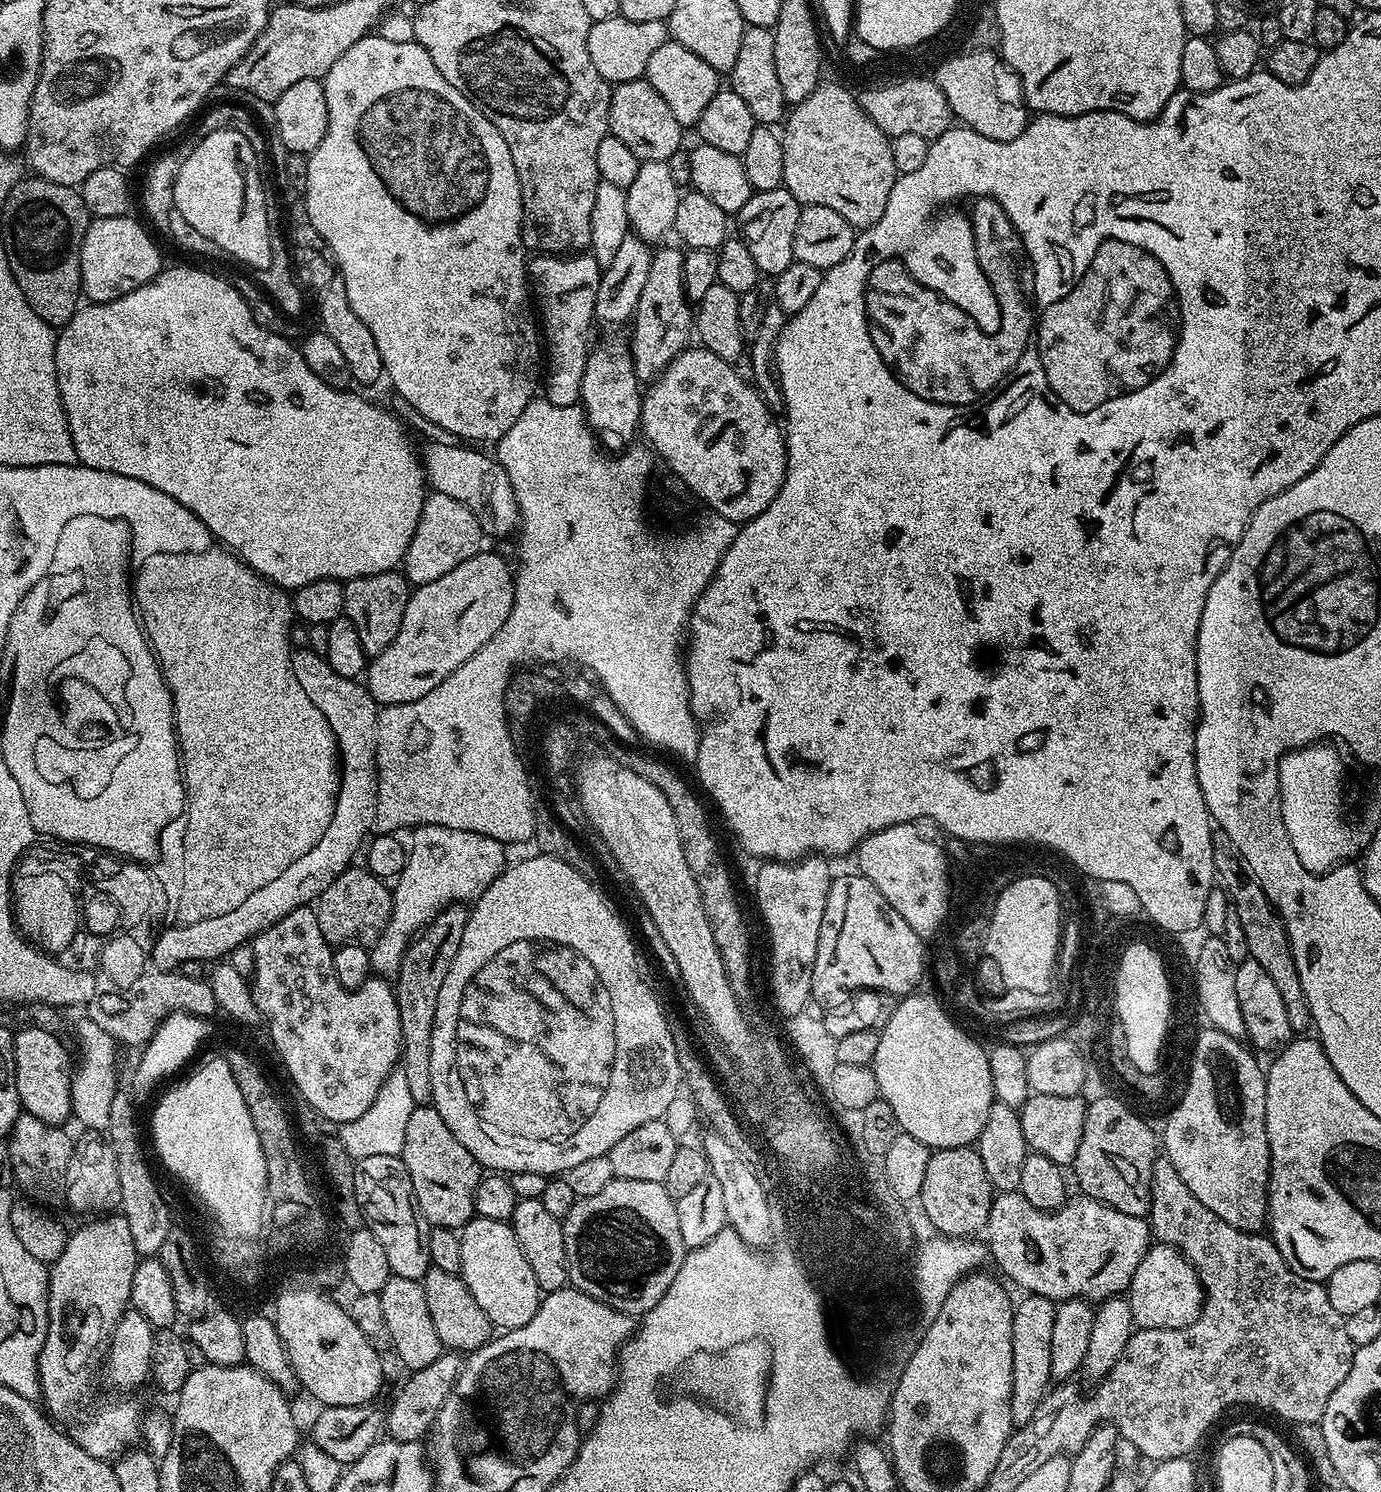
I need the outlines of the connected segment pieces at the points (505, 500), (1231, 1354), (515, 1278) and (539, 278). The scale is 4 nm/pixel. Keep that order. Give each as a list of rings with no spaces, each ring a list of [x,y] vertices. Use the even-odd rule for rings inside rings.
[[[448,442],[452,444],[428,444],[422,451],[422,467],[427,483],[433,489],[442,494],[446,494],[446,498],[454,498],[454,502],[462,502],[462,506],[466,506],[478,518],[481,533],[492,536],[508,536],[517,531],[520,526],[520,510],[518,502],[514,498],[514,486],[510,486],[510,478],[506,474],[506,470],[502,470],[502,466],[496,461],[495,455],[479,452],[479,447],[465,446],[460,442]]]
[[[1157,1158],[1154,1162],[1152,1201],[1146,1219],[1152,1229],[1153,1237],[1161,1244],[1169,1244],[1172,1248],[1176,1248],[1200,1275],[1200,1284],[1204,1288],[1204,1308],[1196,1321],[1185,1328],[1141,1328],[1133,1331],[1132,1337],[1126,1342],[1123,1356],[1106,1377],[1108,1388],[1114,1395],[1120,1396],[1123,1392],[1132,1391],[1132,1396],[1136,1399],[1128,1408],[1128,1417],[1125,1418],[1124,1424],[1129,1428],[1126,1432],[1128,1438],[1139,1446],[1148,1444],[1148,1449],[1143,1449],[1143,1459],[1159,1462],[1192,1454],[1188,1452],[1195,1450],[1196,1443],[1204,1436],[1204,1431],[1223,1414],[1224,1408],[1230,1407],[1231,1404],[1253,1404],[1256,1408],[1269,1408],[1270,1411],[1277,1412],[1282,1419],[1289,1420],[1289,1425],[1292,1426],[1305,1423],[1304,1412],[1313,1412],[1313,1414],[1324,1412],[1326,1402],[1330,1402],[1330,1394],[1334,1394],[1334,1390],[1338,1390],[1338,1386],[1346,1382],[1346,1374],[1350,1374],[1352,1359],[1357,1349],[1357,1345],[1352,1344],[1351,1338],[1348,1337],[1348,1328],[1344,1325],[1347,1324],[1346,1317],[1338,1314],[1338,1310],[1334,1310],[1327,1287],[1321,1281],[1302,1278],[1302,1274],[1294,1274],[1294,1270],[1290,1270],[1290,1266],[1282,1258],[1271,1235],[1238,1230],[1230,1226],[1230,1222],[1222,1222],[1222,1218],[1214,1214],[1214,1210],[1202,1206],[1202,1202],[1198,1202],[1198,1198],[1190,1194],[1190,1186],[1186,1186],[1186,1182],[1178,1178],[1178,1170],[1174,1170],[1174,1166],[1166,1158]]]
[[[473,1215],[459,1229],[458,1235],[462,1246],[462,1266],[458,1275],[469,1287],[482,1313],[500,1330],[526,1326],[540,1308],[542,1293],[534,1270],[530,1270],[530,1262],[526,1262],[526,1254],[522,1254],[522,1246],[518,1246],[511,1223]]]
[[[536,254],[527,261],[527,265],[530,292],[542,321],[542,340],[546,345],[546,375],[542,380],[542,396],[544,392],[545,398],[553,404],[553,409],[559,410],[576,404],[580,398],[582,374],[586,370],[590,351],[588,331],[594,325],[594,298],[598,294],[602,267],[591,254]]]

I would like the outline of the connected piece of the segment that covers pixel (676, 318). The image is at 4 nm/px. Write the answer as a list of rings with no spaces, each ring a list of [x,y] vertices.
[[[657,247],[653,251],[650,275],[646,278],[645,288],[642,289],[642,298],[638,298],[636,315],[630,321],[630,329],[632,328],[630,351],[636,376],[642,382],[655,380],[678,353],[689,347],[694,336],[694,308],[689,301],[688,293],[684,291],[684,252],[679,247],[676,248]]]

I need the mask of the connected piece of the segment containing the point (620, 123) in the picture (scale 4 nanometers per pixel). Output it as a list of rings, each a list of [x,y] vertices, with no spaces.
[[[647,78],[622,82],[613,87],[608,111],[608,130],[611,135],[622,138],[622,142],[626,142],[626,147],[641,162],[645,160],[671,161],[675,157],[672,155],[679,150],[680,143],[686,136],[685,129],[681,128],[678,118],[674,118],[670,106],[666,106],[662,94],[658,94],[658,90],[650,86]]]

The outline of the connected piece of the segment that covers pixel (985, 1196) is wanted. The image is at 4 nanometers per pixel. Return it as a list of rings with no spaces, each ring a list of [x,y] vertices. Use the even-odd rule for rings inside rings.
[[[969,1146],[967,1148],[938,1148],[935,1149],[930,1158],[930,1163],[926,1165],[926,1178],[922,1182],[922,1190],[920,1191],[920,1198],[918,1201],[919,1210],[925,1211],[926,1216],[930,1222],[933,1223],[935,1231],[944,1238],[972,1238],[977,1234],[975,1232],[983,1233],[988,1226],[988,1215],[990,1214],[990,1206],[992,1205],[992,1197],[994,1195],[994,1189],[990,1178],[986,1178],[986,1170],[982,1166],[982,1158],[976,1152],[975,1147]]]

